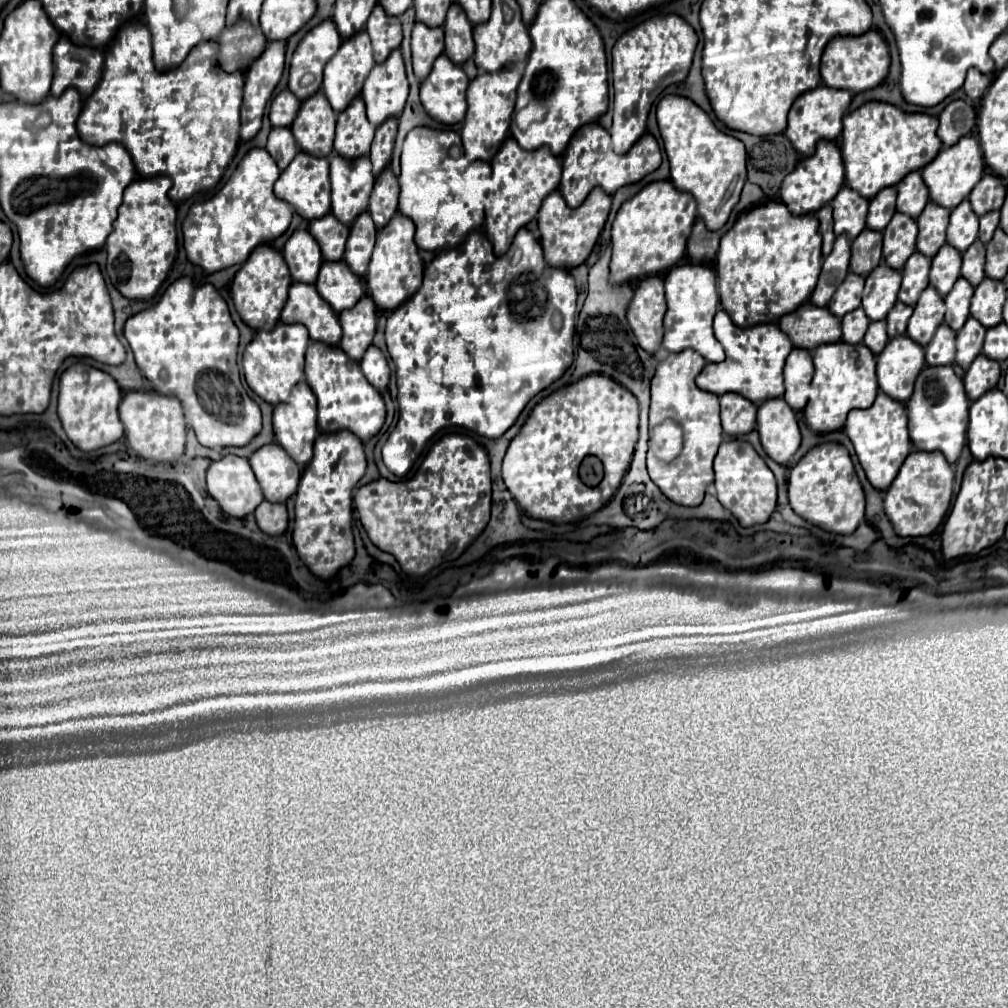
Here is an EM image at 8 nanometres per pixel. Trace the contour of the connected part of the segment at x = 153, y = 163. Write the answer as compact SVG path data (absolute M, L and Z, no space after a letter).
M124 25L106 55L102 81L78 117L80 139L88 145L112 141L124 145L142 177L168 175L172 179L168 197L174 203L216 187L238 147L244 87L244 73L224 73L216 65L216 53L218 45L204 41L180 67L156 71L146 25Z

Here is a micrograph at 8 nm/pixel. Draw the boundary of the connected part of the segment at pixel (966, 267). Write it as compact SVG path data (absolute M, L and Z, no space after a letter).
M976 239L964 253L962 253L962 277L968 279L974 287L980 285L980 281L986 277L984 275L984 257L986 257L986 247Z

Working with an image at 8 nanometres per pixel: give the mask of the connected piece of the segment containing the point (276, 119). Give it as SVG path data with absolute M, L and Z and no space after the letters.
M286 89L278 93L270 105L270 123L274 127L290 127L298 109L300 109L300 101L292 91Z

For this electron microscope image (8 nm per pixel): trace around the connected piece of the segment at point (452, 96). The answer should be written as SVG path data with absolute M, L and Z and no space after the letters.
M446 55L434 61L430 75L420 85L420 101L430 117L454 125L466 115L468 75Z

